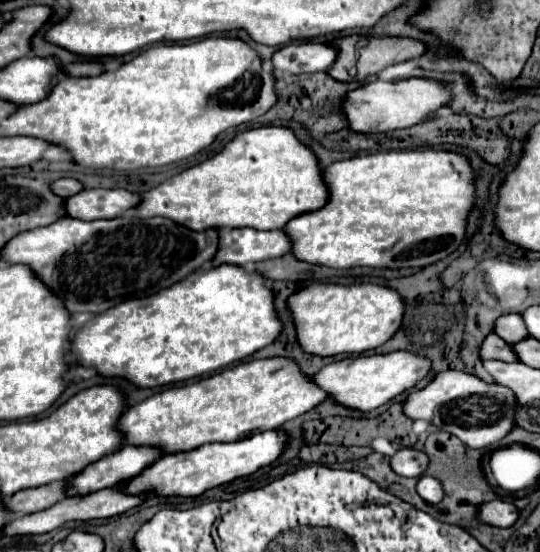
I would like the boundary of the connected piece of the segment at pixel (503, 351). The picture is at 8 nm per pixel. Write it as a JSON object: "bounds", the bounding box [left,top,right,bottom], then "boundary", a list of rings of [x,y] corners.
{"bounds":[481,333,517,363],"boundary":[[[497,333],[487,335],[487,339],[483,341],[483,347],[481,347],[481,357],[483,359],[499,359],[499,361],[507,361],[507,363],[517,361],[517,355],[513,355],[511,345],[501,341],[501,337]]]}

